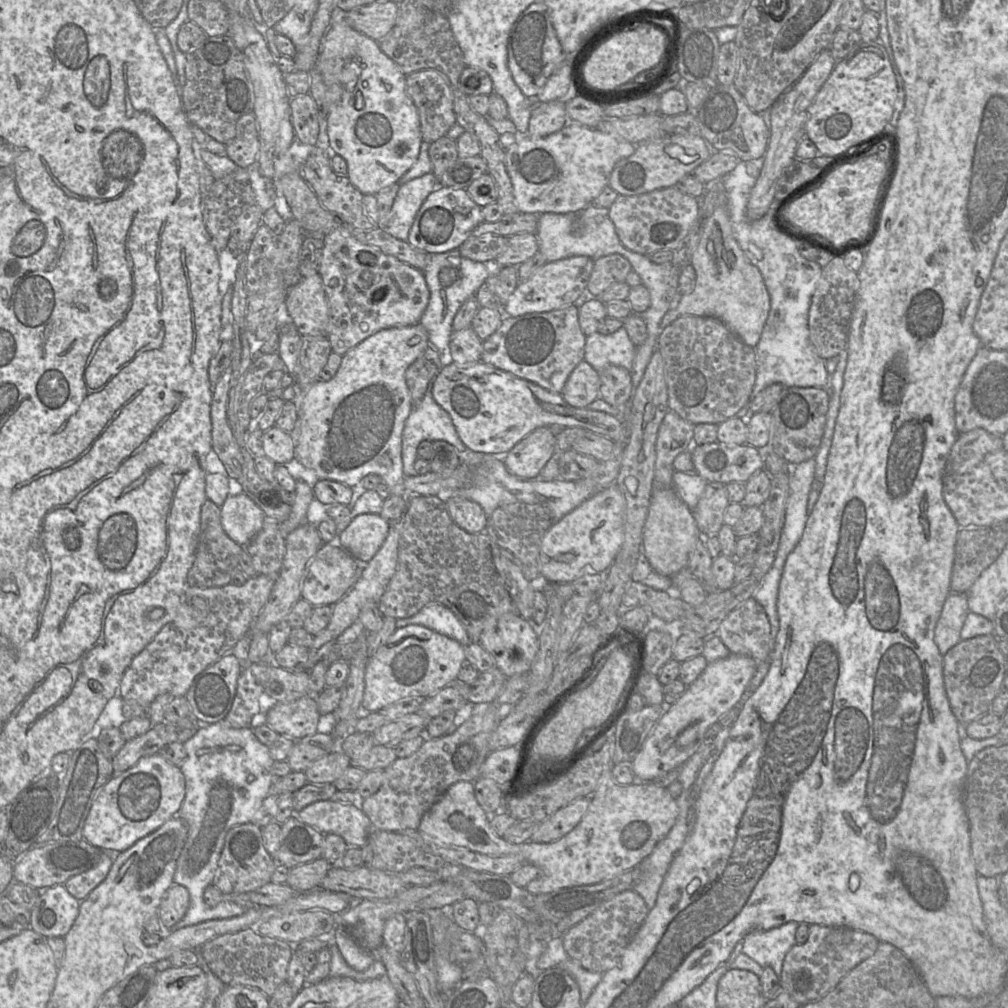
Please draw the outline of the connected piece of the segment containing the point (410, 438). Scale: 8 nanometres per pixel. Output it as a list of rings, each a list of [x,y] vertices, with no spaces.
[[[434,379],[430,381],[423,399],[414,407],[405,422],[402,433],[402,462],[404,477],[417,475],[414,469],[414,464],[418,458],[418,445],[422,441],[446,441],[456,449],[458,454],[463,453],[468,449],[459,438],[450,415],[434,400],[432,395],[433,381]]]

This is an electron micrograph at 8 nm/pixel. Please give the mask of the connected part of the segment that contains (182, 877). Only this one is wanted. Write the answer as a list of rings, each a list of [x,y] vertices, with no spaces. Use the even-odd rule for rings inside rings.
[[[225,720],[201,724],[184,746],[187,757],[180,769],[185,777],[186,794],[176,816],[187,825],[188,837],[177,860],[173,882],[188,890],[190,904],[179,922],[169,929],[163,927],[160,937],[188,926],[233,918],[245,912],[245,908],[231,900],[222,900],[215,907],[209,907],[203,900],[203,894],[212,884],[226,834],[235,826],[252,822],[273,782],[271,768],[274,760],[269,748],[259,742],[251,727],[232,728]]]

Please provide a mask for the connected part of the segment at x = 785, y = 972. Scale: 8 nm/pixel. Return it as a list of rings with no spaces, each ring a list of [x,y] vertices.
[[[820,924],[809,926],[809,937],[803,944],[795,944],[786,954],[780,975],[781,990],[787,992],[801,1006],[819,1000],[832,990],[853,968],[871,957],[879,946],[872,934],[846,927],[829,927]]]

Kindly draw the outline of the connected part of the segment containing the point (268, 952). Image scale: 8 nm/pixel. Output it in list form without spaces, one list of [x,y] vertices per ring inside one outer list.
[[[257,926],[215,937],[200,948],[200,953],[211,971],[226,986],[257,988],[267,997],[287,981],[287,969],[293,955],[289,943],[260,935]]]

